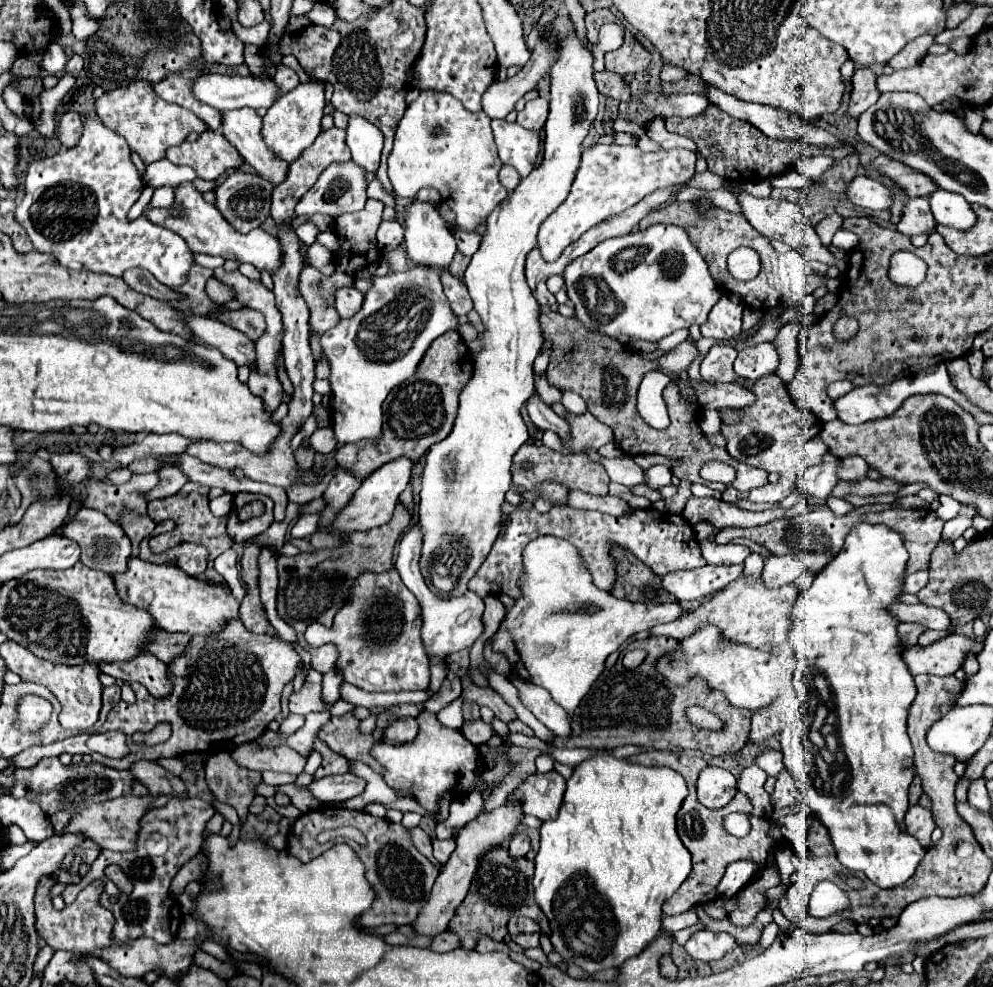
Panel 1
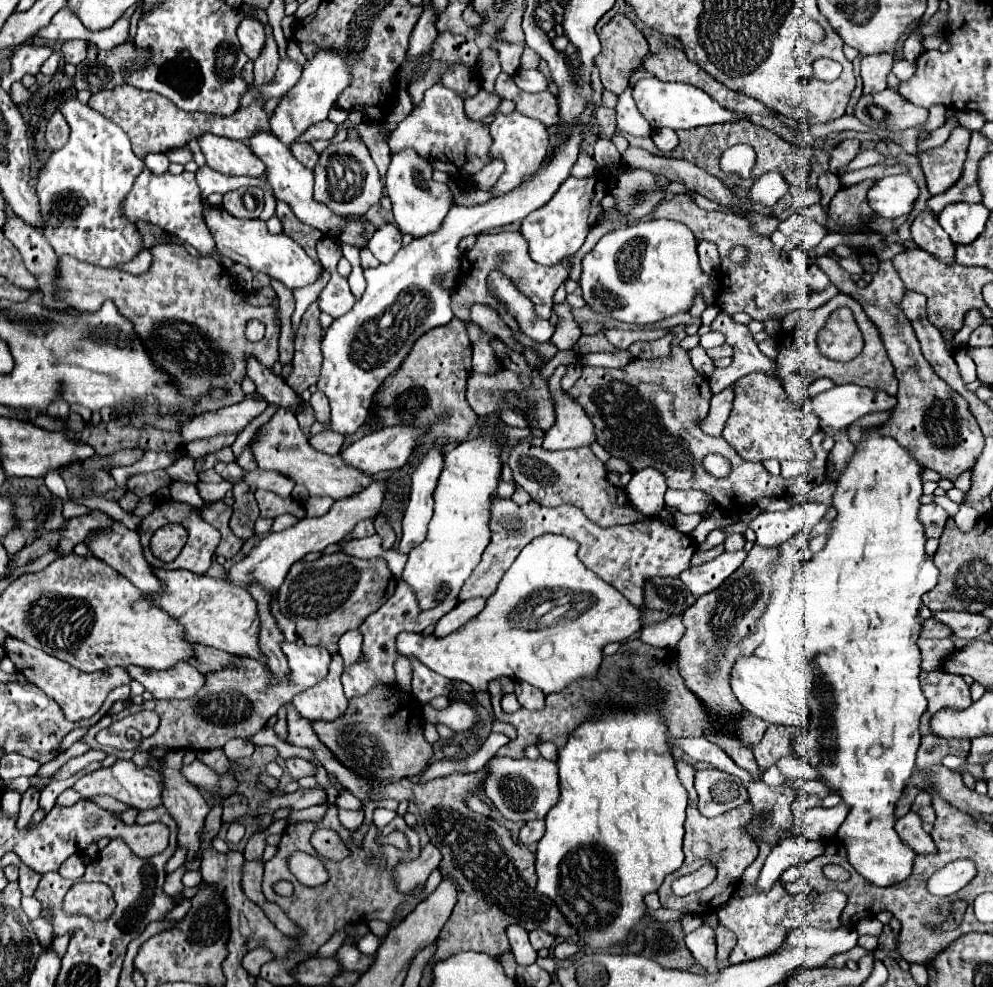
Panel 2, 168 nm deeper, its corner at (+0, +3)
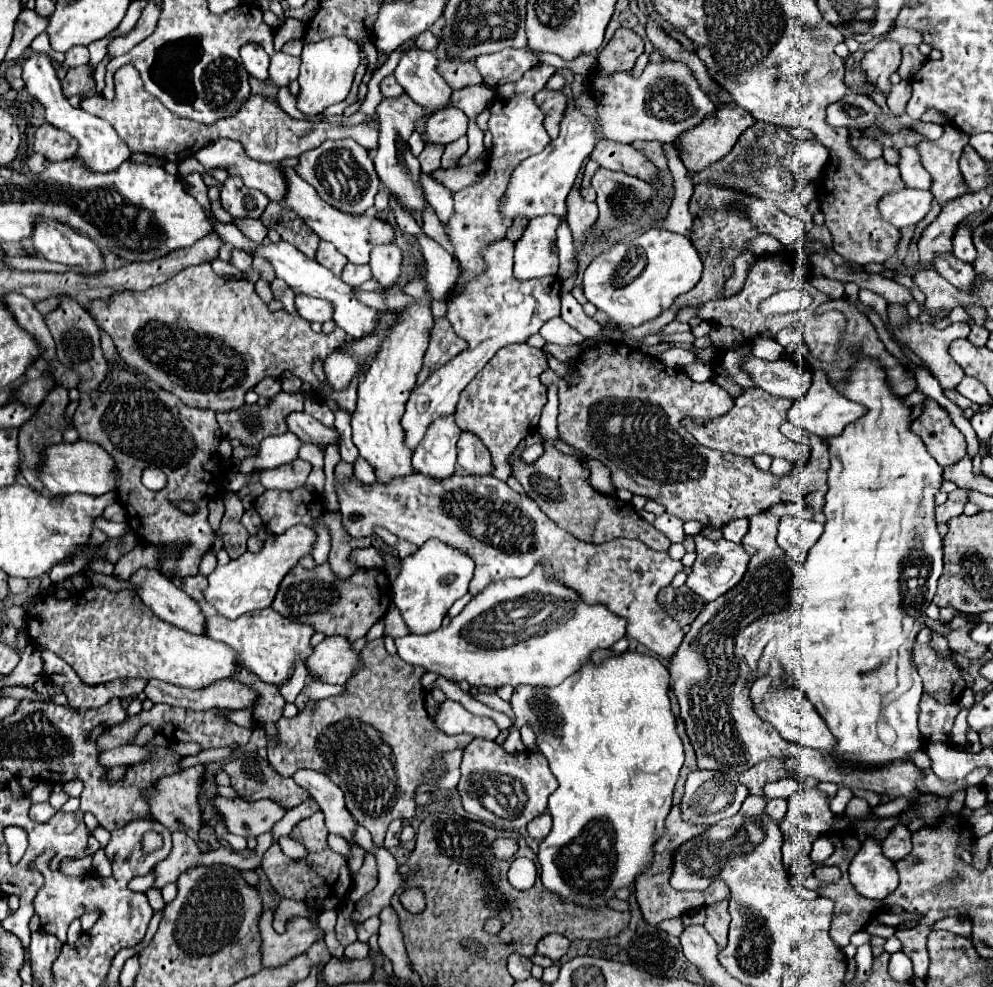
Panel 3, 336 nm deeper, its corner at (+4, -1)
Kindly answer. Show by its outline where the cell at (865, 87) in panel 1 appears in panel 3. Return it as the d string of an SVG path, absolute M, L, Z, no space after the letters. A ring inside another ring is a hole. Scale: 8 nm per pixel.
M877 42L873 50L869 50L861 60L861 70L873 88L879 90L881 96L887 96L891 90L889 76L901 64L901 46L897 42Z

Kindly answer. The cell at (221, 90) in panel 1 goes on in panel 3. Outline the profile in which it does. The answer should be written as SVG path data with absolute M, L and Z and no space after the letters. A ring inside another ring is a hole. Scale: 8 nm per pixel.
M277 52L270 59L270 80L273 80L279 88L281 86L289 86L299 76L299 64L301 64L299 58L289 56L289 54L283 52Z

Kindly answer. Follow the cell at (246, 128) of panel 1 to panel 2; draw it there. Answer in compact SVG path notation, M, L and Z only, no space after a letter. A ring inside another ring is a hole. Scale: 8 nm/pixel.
M259 132L257 136L253 136L253 140L247 140L247 146L253 150L253 154L257 158L263 160L263 164L267 166L267 182L271 184L275 198L283 200L285 204L289 204L291 212L305 224L321 230L323 234L341 240L343 244L349 244L357 250L367 248L367 238L365 238L365 220L355 218L355 216L341 216L331 212L329 208L325 208L325 204L317 202L313 198L313 170L305 168L289 150L289 146L281 144L273 134L267 132Z

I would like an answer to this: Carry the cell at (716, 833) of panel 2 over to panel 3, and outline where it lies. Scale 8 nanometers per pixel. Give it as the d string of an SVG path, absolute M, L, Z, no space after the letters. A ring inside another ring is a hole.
M675 804L665 820L667 824L667 834L655 844L655 864L637 878L635 882L635 898L641 906L641 912L645 916L645 920L649 924L659 924L661 920L665 918L679 918L683 916L685 912L689 910L699 910L699 908L705 908L709 904L717 904L721 900L725 900L729 896L729 886L725 882L713 882L707 890L703 892L677 892L671 888L669 884L669 876L671 876L671 870L673 870L673 856L675 856L675 850L679 848L679 844L685 844L689 842L693 836L699 836L707 826L699 826L699 824L689 824L685 820L681 820L681 806Z

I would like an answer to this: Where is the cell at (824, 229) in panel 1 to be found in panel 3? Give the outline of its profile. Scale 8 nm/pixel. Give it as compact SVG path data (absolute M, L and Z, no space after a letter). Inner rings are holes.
M699 184L693 192L693 198L689 202L689 212L693 214L693 244L697 246L697 252L703 260L703 276L699 280L699 284L689 290L687 294L679 296L675 300L675 304L665 310L657 320L649 320L637 328L629 328L623 332L621 342L625 342L631 348L639 346L639 340L645 338L647 334L659 332L665 324L669 324L671 320L675 320L675 314L679 308L683 306L697 306L709 300L717 300L721 298L721 290L725 280L733 274L733 260L739 256L739 250L745 246L747 240L755 238L761 232L767 232L771 236L775 236L781 244L789 246L793 244L799 236L803 236L803 224L783 212L777 210L777 206L771 200L761 200L749 194L741 194L741 192L731 192L731 190L721 190L713 184ZM705 206L711 206L715 210L711 212L703 212Z

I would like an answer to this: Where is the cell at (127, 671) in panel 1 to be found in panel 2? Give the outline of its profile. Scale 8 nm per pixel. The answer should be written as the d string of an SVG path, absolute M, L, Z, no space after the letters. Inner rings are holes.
M185 664L185 668L171 668L169 672L153 672L147 668L127 668L133 680L145 686L155 698L177 698L177 700L187 700L193 698L203 686L205 686L205 676Z

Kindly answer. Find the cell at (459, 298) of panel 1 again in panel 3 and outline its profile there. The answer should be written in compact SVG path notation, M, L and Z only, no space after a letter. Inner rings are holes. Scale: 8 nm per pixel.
M509 344L501 348L485 368L461 392L455 420L461 430L477 434L489 448L493 458L493 476L507 481L511 476L509 458L517 444L537 428L541 410L547 404L547 388L539 382L539 374L549 370L547 356L541 348L527 344Z

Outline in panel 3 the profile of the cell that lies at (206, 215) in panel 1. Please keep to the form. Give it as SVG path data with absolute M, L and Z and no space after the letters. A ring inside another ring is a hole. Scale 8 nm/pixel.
M271 242L271 244L257 244L255 250L247 252L251 258L255 256L261 256L265 258L273 270L275 270L275 276L285 280L287 286L299 296L299 294L305 294L305 296L315 296L315 298L325 298L329 302L333 302L335 306L335 314L333 314L333 320L337 322L339 328L343 328L351 338L361 338L365 336L377 322L377 312L363 306L361 302L357 302L357 298L353 296L353 288L347 286L341 278L333 276L331 270L327 270L325 266L321 266L317 260L311 260L307 258L301 250L297 250L295 246L287 244L287 242Z

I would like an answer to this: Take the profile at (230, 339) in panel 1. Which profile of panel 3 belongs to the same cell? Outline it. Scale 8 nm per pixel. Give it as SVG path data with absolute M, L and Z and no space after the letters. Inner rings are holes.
M291 412L285 418L289 430L293 434L297 434L303 442L311 442L311 444L329 444L329 442L339 442L339 434L335 428L327 428L323 426L319 420L315 420L313 416L305 414L305 412Z

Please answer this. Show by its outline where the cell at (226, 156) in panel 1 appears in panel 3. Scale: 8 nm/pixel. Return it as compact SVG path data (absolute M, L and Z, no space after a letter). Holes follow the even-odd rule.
M219 138L201 148L195 158L205 166L205 170L223 168L229 176L241 178L247 188L261 190L269 200L281 202L285 196L285 178L281 170L275 164L249 158L235 140Z

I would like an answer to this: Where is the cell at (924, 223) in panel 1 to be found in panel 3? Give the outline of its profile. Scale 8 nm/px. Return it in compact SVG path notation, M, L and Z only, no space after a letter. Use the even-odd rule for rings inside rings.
M941 254L933 258L933 268L953 286L957 286L959 290L971 290L973 288L973 280L975 280L975 272L971 264L965 264L963 260L957 260L953 254Z

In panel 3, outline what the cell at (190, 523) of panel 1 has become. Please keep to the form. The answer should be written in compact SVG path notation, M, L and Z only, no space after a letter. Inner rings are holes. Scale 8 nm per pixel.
M227 492L225 498L225 516L219 526L219 536L223 540L223 550L227 550L229 558L239 558L247 552L247 530L241 526L243 506L241 498L235 492Z

